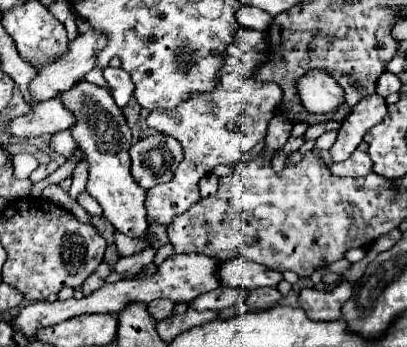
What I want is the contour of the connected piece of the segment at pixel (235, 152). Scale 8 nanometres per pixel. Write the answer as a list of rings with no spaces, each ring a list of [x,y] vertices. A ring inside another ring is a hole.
[[[240,28],[234,42],[226,48],[222,68],[218,70],[218,86],[214,90],[194,92],[182,106],[174,110],[156,110],[146,118],[150,128],[178,138],[184,148],[184,160],[174,178],[168,184],[158,184],[148,190],[148,220],[168,226],[176,214],[186,212],[200,200],[198,180],[202,176],[210,174],[218,164],[234,166],[244,152],[264,140],[268,122],[274,116],[274,102],[282,98],[282,90],[278,90],[274,82],[254,82],[254,70],[258,70],[262,58],[266,58],[266,32]]]

